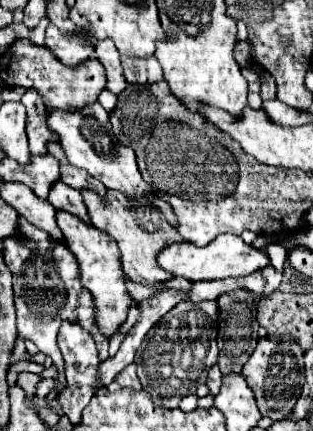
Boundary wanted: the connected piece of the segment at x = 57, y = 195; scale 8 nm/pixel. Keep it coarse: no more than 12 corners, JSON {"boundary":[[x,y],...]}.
{"boundary":[[55,183],[49,203],[57,211],[69,211],[89,225],[89,213],[81,193]]}

